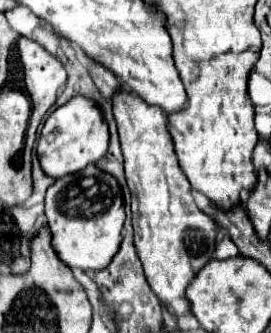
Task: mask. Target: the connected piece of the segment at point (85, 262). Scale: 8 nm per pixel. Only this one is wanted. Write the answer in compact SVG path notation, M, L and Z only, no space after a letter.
M96 165L64 175L46 193L46 217L58 259L70 269L106 269L122 243L124 199L118 181Z

